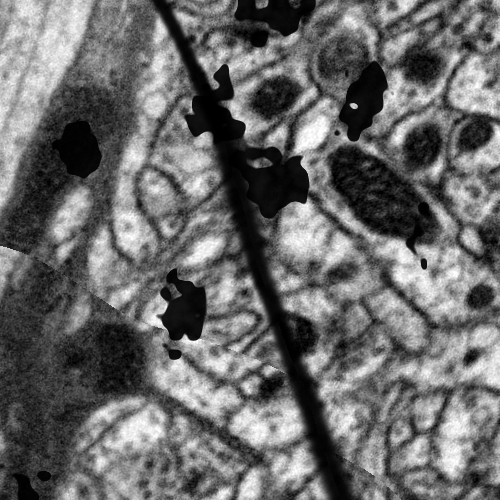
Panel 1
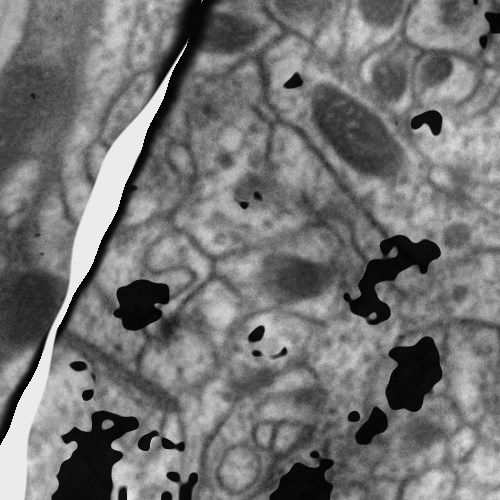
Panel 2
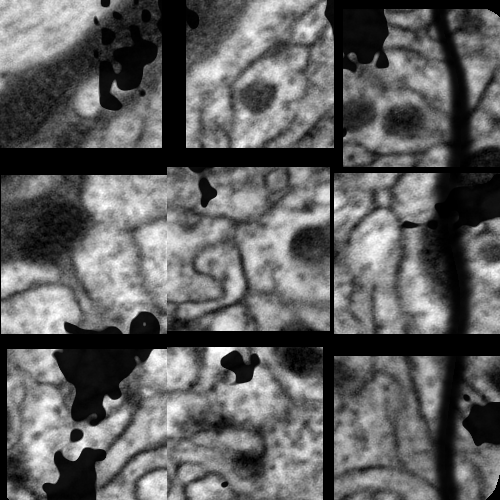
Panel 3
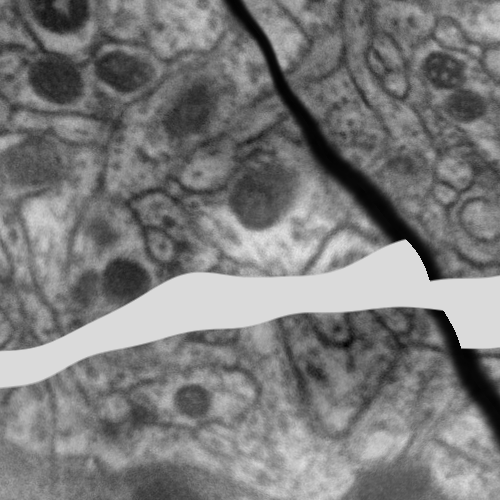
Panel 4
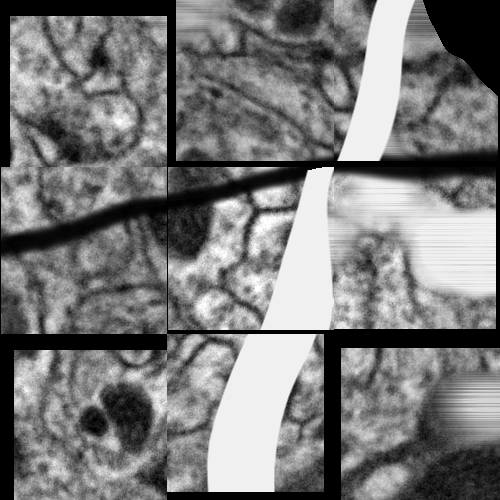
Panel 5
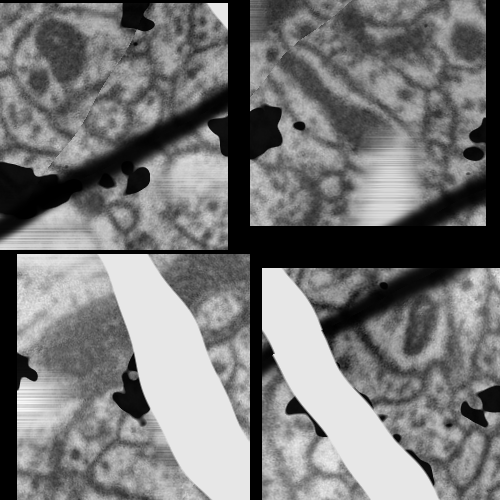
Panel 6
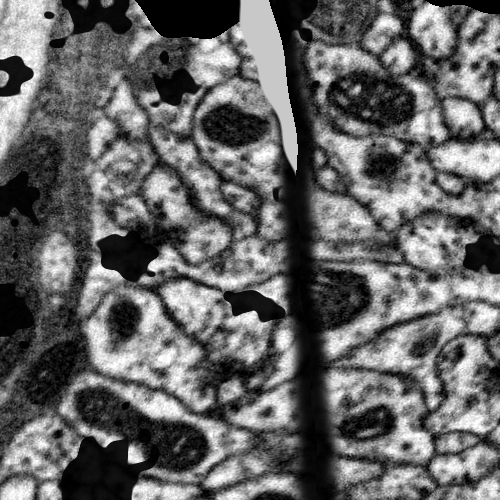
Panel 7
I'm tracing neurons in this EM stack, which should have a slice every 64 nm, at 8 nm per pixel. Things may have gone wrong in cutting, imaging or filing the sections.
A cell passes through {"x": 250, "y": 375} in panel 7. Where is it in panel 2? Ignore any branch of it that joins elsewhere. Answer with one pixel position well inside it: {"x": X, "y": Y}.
{"x": 174, "y": 251}

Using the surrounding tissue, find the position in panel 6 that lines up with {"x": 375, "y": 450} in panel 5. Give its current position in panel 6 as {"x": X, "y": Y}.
{"x": 243, "y": 337}

